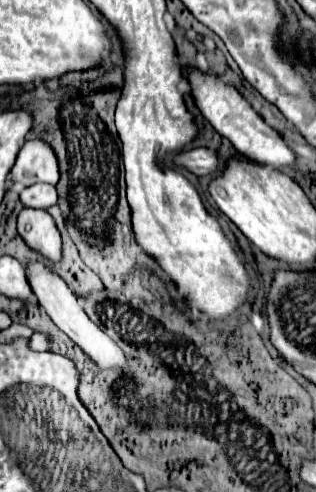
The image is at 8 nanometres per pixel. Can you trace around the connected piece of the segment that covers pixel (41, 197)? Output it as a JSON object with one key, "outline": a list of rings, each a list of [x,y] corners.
{"outline":[[[36,183],[36,185],[26,187],[26,189],[20,193],[20,199],[22,199],[22,203],[24,203],[26,207],[48,209],[48,207],[56,205],[58,193],[56,193],[56,187],[54,187],[54,185]]]}

